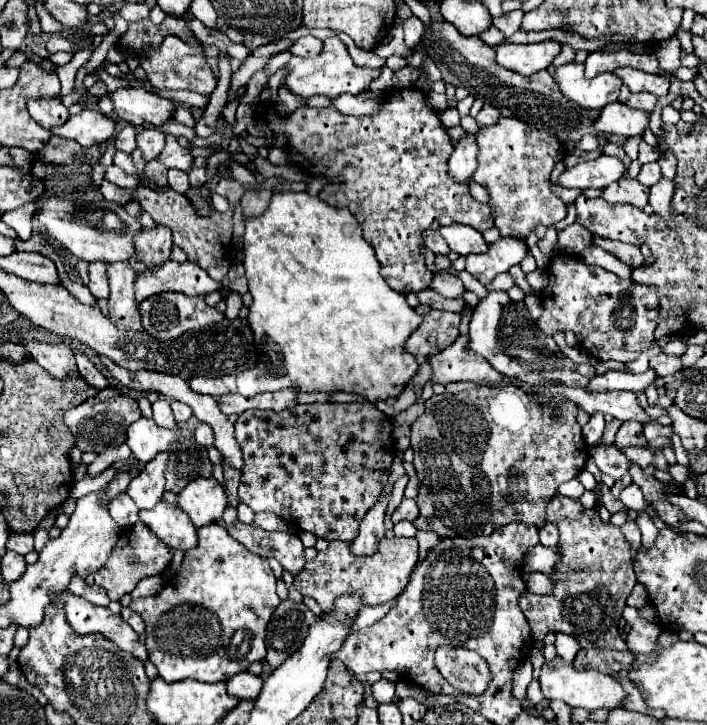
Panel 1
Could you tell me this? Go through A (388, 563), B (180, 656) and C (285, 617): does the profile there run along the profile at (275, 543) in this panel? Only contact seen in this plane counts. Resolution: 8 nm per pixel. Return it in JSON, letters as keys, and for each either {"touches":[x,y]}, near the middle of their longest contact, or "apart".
{"A":{"touches":[301,569]},"B":{"touches":[242,544]},"C":"apart"}

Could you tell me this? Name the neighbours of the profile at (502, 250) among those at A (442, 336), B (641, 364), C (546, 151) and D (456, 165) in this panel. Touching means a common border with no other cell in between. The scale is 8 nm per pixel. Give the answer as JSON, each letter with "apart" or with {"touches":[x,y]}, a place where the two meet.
{"A":"apart","B":"apart","C":{"touches":[512,236]},"D":"apart"}

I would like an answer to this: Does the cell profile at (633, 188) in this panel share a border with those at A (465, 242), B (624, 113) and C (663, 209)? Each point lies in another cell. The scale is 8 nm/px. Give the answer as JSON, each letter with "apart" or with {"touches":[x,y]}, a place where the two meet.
{"A":"apart","B":"apart","C":{"touches":[647,196]}}

